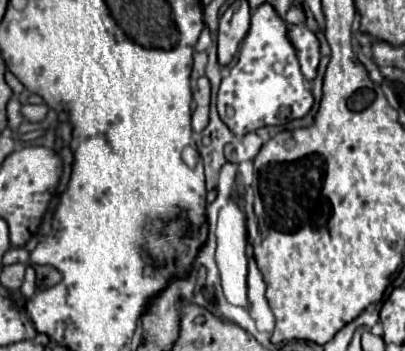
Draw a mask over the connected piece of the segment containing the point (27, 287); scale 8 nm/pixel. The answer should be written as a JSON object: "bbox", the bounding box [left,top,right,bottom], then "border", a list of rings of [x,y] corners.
{"bbox":[20,264,36,300],"border":[[[26,264],[26,280],[24,280],[20,292],[22,292],[22,296],[26,300],[30,300],[34,296],[34,292],[36,292],[36,272],[34,272],[32,264]]]}

